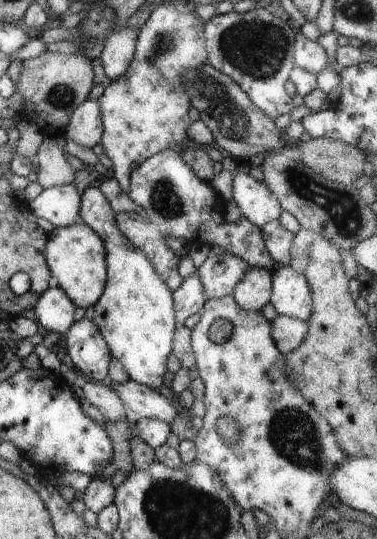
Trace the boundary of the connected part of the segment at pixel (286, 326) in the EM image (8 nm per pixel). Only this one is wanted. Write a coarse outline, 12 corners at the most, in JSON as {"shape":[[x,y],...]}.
{"shape":[[277,315],[270,323],[284,355],[306,339],[305,321]]}

